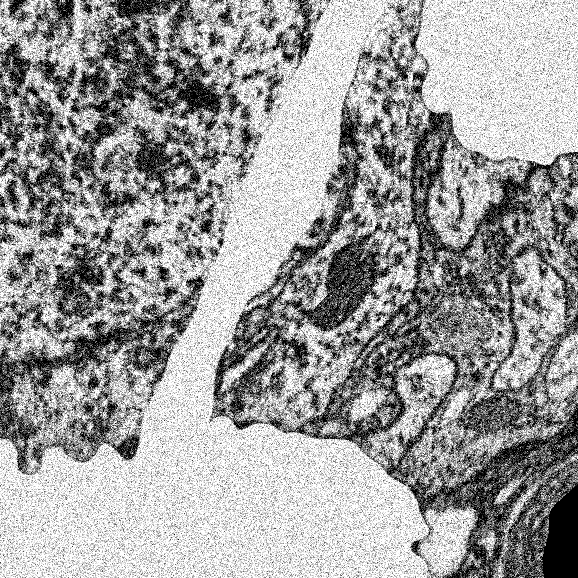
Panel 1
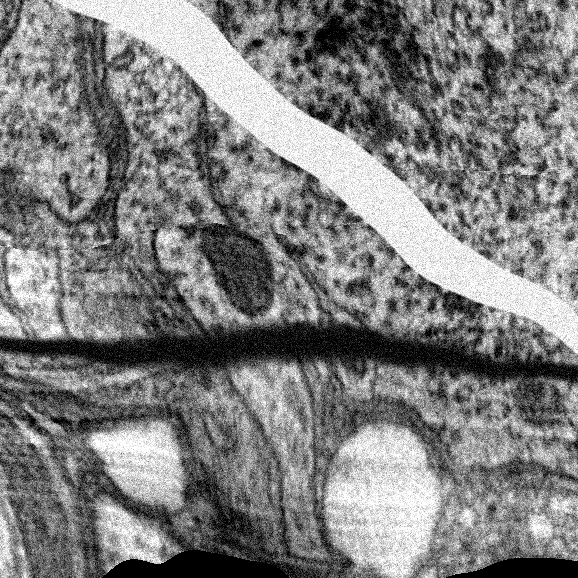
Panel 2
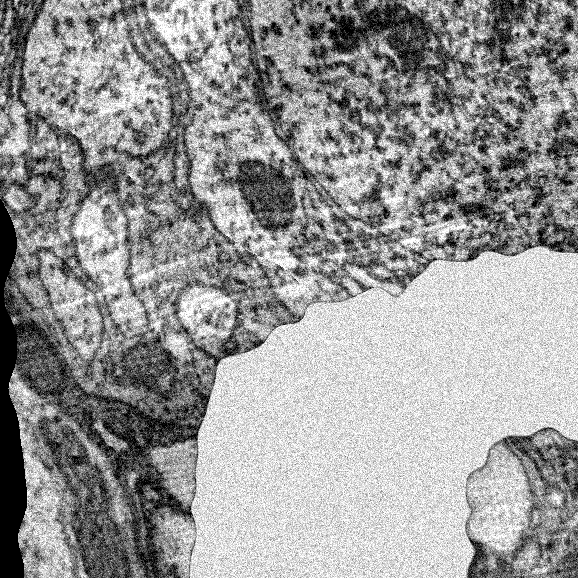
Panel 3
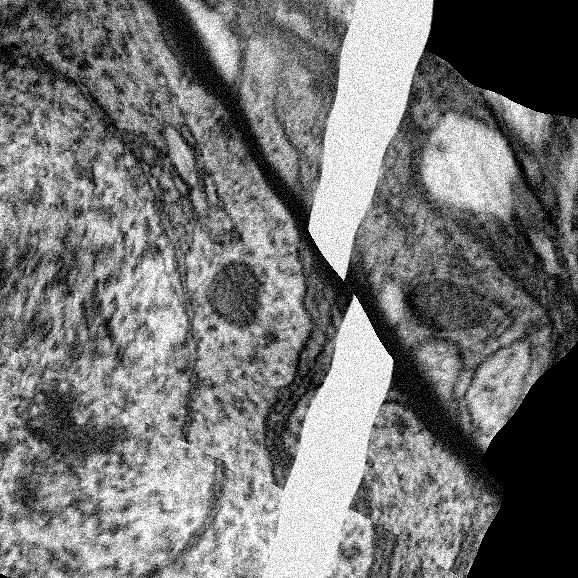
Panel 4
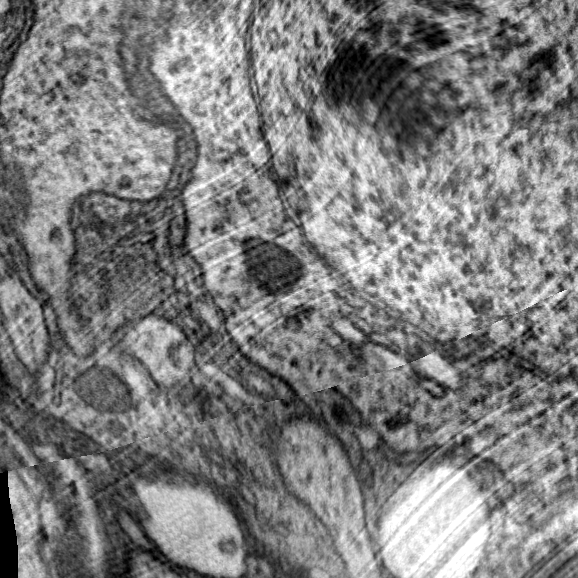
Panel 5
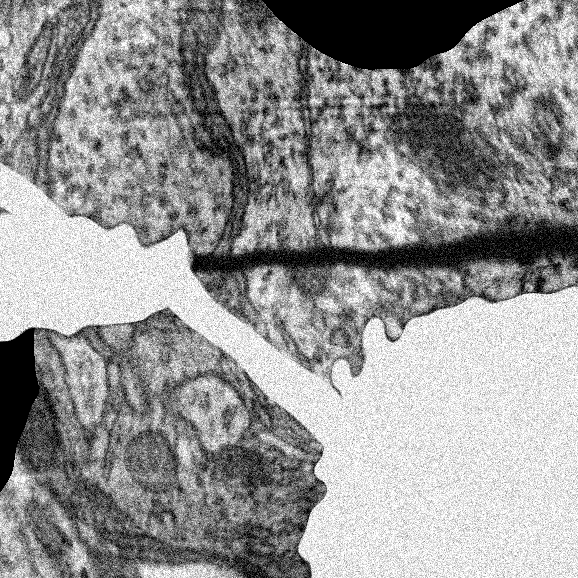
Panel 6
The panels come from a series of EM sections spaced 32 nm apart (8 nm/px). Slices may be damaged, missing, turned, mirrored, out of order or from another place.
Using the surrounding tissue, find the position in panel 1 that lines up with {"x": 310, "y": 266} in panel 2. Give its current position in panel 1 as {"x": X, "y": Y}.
{"x": 293, "y": 261}

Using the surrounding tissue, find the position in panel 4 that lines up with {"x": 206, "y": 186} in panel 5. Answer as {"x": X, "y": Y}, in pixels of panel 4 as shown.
{"x": 268, "y": 379}

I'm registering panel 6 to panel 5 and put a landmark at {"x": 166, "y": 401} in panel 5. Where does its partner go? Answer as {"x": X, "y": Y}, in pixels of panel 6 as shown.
{"x": 212, "y": 475}

